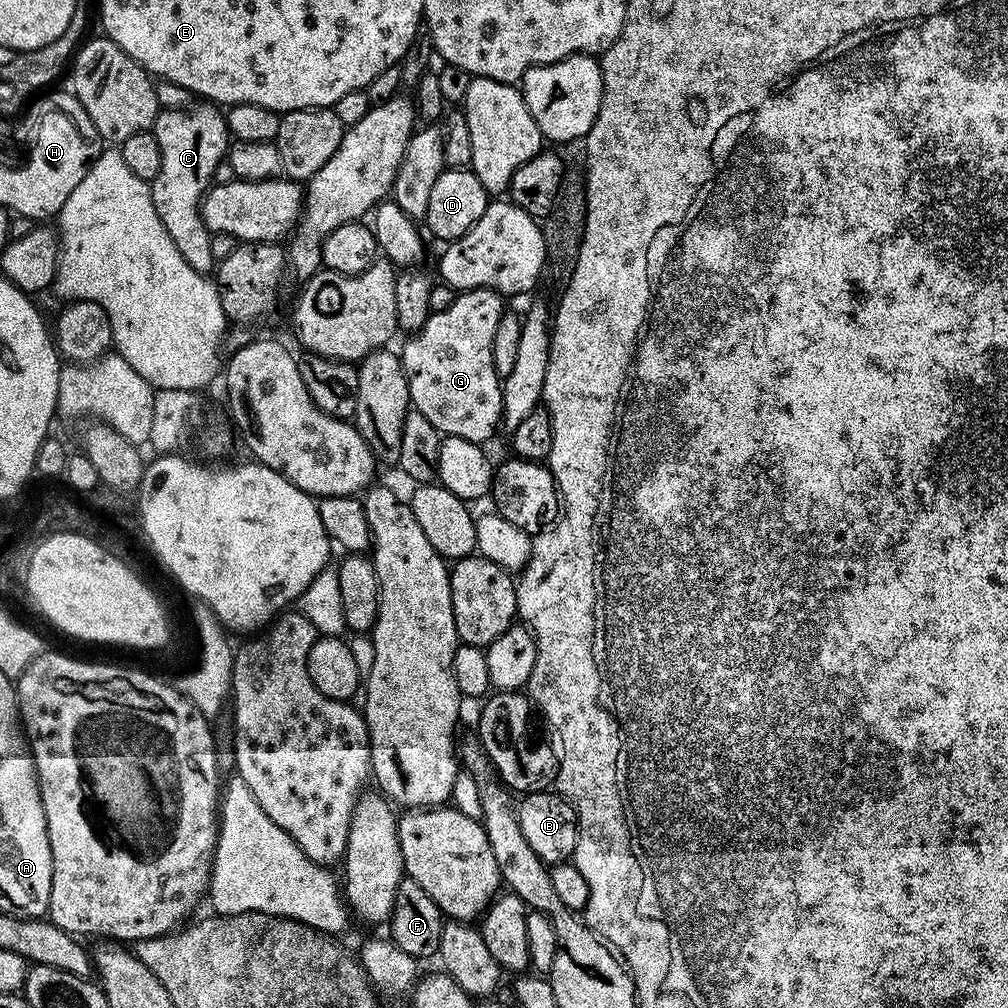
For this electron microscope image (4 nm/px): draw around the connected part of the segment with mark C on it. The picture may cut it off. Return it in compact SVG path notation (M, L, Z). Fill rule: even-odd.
M196 102L187 108L165 108L156 116L154 131L162 150L162 170L150 182L158 217L186 262L196 272L211 273L218 262L210 250L213 233L204 225L200 203L213 183L216 167L225 163L230 147L225 113L208 102Z

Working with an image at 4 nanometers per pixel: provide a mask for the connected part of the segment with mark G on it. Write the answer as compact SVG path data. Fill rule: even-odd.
M472 288L468 292L460 292L452 305L447 306L446 310L442 310L441 312L433 312L427 322L425 322L417 332L413 332L407 337L408 341L405 342L404 349L399 349L398 353L401 366L404 367L406 382L409 383L411 407L424 415L428 421L434 422L434 426L444 436L466 438L470 442L483 445L485 443L484 440L490 439L491 436L495 434L496 427L498 429L501 427L504 418L504 385L502 378L496 373L492 347L494 346L494 330L498 330L498 322L502 319L506 311L506 305L504 304L506 304L505 297L494 291L493 288Z

